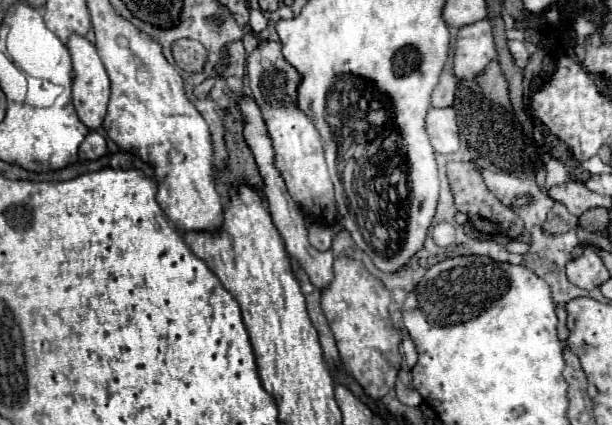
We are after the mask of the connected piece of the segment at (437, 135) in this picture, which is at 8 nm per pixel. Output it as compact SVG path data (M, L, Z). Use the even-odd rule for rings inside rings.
M430 108L426 116L426 134L438 154L456 152L460 136L454 108Z

